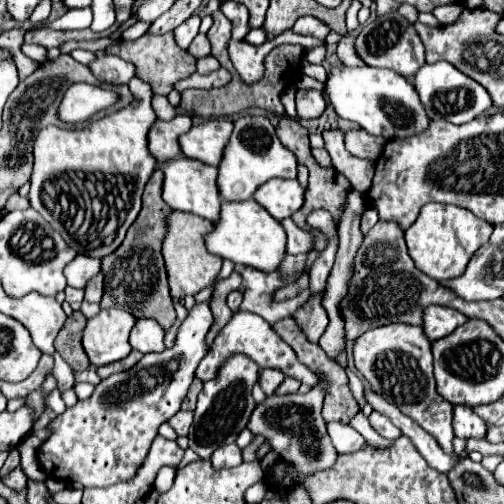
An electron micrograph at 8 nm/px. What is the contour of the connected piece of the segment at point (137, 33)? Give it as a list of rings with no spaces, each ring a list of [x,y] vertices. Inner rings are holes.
[[[136,22],[132,28],[128,28],[124,32],[124,40],[130,40],[130,38],[142,38],[144,34],[148,34],[150,30],[150,24],[148,22]]]

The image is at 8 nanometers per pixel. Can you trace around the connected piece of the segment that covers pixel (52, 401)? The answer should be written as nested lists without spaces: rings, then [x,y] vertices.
[[[58,389],[53,390],[48,396],[46,396],[46,406],[54,411],[57,415],[65,411],[66,405],[62,400]]]

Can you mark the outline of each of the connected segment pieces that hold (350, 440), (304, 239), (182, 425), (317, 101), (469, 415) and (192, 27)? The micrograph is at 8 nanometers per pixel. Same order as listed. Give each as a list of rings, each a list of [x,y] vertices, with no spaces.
[[[326,422],[326,432],[338,454],[356,452],[364,444],[364,438],[352,426],[342,424],[342,422]]]
[[[290,218],[280,222],[284,232],[286,232],[286,252],[288,254],[300,254],[300,252],[310,252],[312,248],[312,234],[300,230]]]
[[[178,412],[176,416],[172,416],[172,420],[168,420],[168,424],[174,428],[174,432],[178,436],[186,436],[188,428],[192,424],[192,416],[194,416],[194,412]]]
[[[298,90],[296,92],[296,112],[304,120],[312,120],[322,116],[326,110],[326,102],[320,90]]]
[[[460,404],[460,406],[454,406],[454,434],[462,440],[468,440],[468,438],[484,438],[486,436],[486,424],[484,420],[474,414],[472,408]]]
[[[197,15],[190,16],[186,22],[182,22],[182,24],[174,30],[178,46],[188,48],[188,46],[190,46],[190,42],[192,42],[195,36],[199,33],[200,24],[201,18]]]

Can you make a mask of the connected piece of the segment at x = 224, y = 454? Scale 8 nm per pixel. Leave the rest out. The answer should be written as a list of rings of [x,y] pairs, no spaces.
[[[236,444],[220,446],[220,448],[212,454],[210,462],[212,462],[212,468],[216,468],[216,470],[234,468],[234,466],[242,464],[242,452],[240,452],[240,448],[238,448]]]

